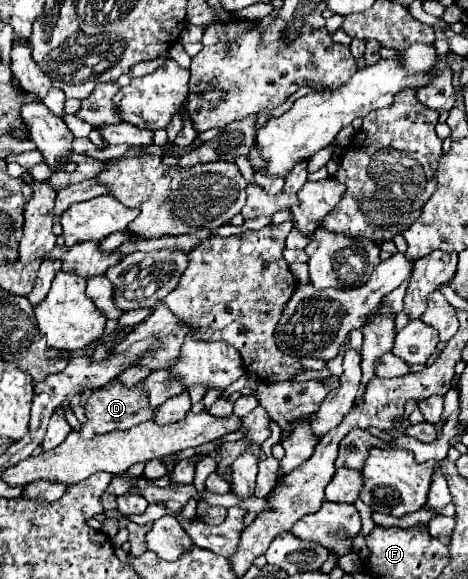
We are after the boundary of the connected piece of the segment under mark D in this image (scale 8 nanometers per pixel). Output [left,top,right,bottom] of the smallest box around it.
[81,382,153,436]

